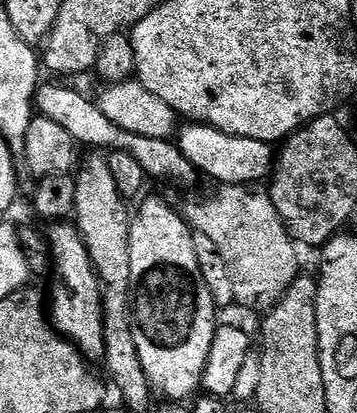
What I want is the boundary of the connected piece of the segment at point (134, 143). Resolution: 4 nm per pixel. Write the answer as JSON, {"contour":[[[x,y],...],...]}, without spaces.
{"contour":[[[42,82],[35,94],[36,110],[62,129],[71,133],[73,142],[85,149],[100,149],[102,152],[122,151],[135,157],[139,165],[143,165],[143,173],[150,179],[158,179],[161,183],[170,183],[173,187],[189,187],[196,179],[199,172],[193,167],[187,157],[181,155],[176,142],[155,137],[143,137],[139,133],[127,133],[127,129],[119,129],[102,114],[100,106],[93,103],[81,91],[73,87],[56,87],[53,83]]]}

